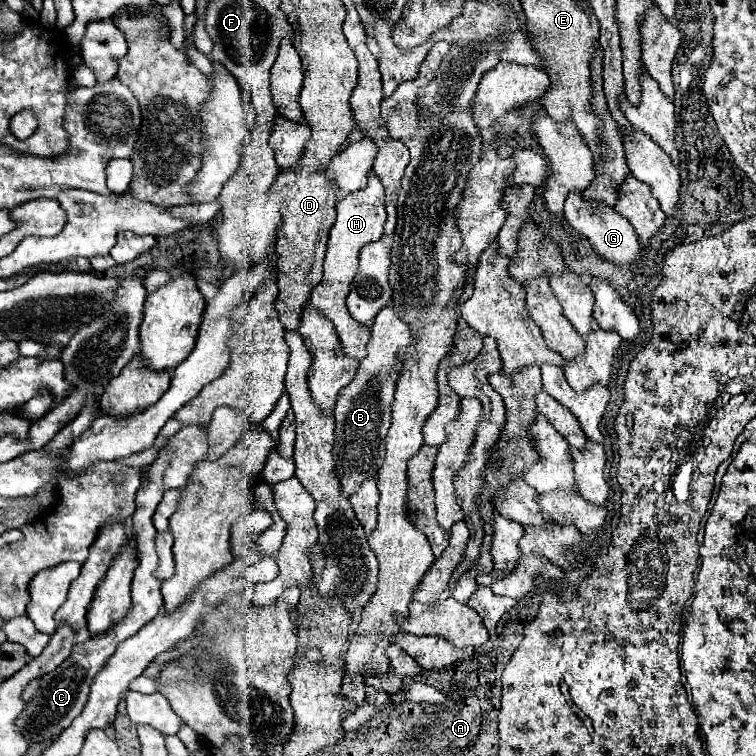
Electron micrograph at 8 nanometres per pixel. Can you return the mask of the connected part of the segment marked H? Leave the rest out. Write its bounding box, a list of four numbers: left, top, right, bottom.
[308,175,386,359]

